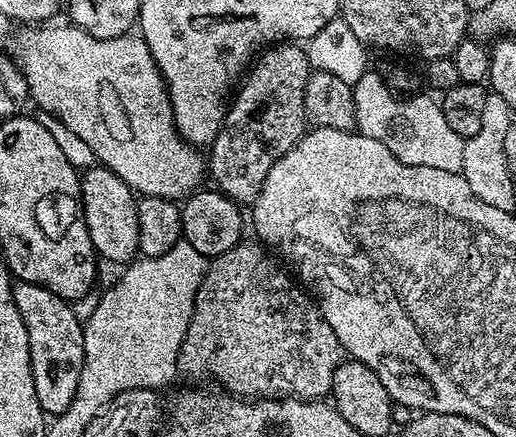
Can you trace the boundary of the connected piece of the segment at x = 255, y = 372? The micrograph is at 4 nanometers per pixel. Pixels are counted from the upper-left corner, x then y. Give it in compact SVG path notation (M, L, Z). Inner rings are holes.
M242 242L236 244L234 248L227 250L227 254L212 257L211 263L205 269L205 277L201 279L201 285L197 288L197 293L195 294L191 322L187 326L187 334L183 338L183 346L177 359L177 367L182 373L190 372L193 376L214 376L221 383L218 385L224 391L242 398L321 400L328 397L333 391L335 370L343 362L339 338L335 338L335 330L331 330L331 326L327 326L327 318L323 318L321 308L317 305L316 299L260 243L252 243Z

